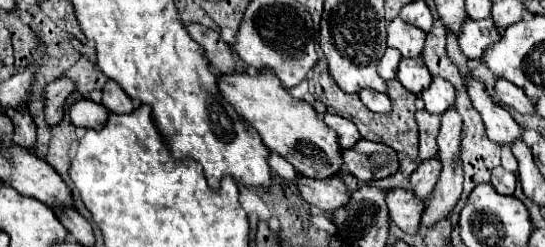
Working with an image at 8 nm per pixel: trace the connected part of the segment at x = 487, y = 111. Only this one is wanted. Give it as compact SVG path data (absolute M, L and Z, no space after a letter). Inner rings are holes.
M473 77L467 79L467 91L473 101L473 107L481 113L481 119L485 123L487 135L493 143L497 145L507 145L511 147L515 141L523 137L523 127L513 121L513 117L499 105L495 103L489 93L485 91L485 85L475 81Z

